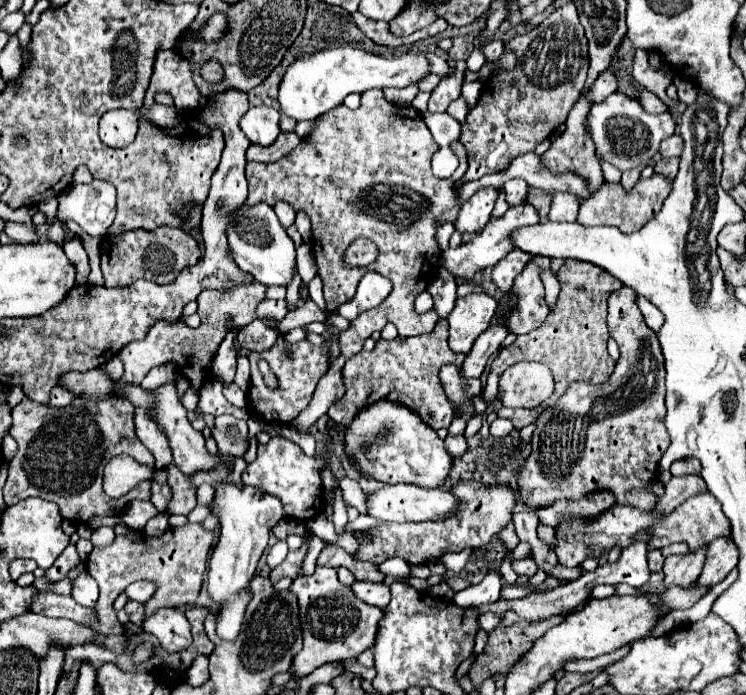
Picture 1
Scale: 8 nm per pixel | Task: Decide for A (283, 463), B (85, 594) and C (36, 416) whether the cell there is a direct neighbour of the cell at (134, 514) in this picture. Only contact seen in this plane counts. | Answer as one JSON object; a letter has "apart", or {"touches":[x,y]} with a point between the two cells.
{"A":"apart","B":"apart","C":{"touches":[132,500]}}

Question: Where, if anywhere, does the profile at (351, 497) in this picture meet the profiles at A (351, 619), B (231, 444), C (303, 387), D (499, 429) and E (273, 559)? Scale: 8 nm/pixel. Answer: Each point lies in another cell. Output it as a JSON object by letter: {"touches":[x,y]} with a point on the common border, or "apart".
{"A":"apart","B":"apart","C":"apart","D":"apart","E":"apart"}

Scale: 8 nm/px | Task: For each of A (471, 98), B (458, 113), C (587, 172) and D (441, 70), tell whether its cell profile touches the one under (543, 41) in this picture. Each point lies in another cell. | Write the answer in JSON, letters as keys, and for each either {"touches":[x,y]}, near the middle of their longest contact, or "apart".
{"A":{"touches":[479,97]},"B":{"touches":[466,117]},"C":{"touches":[572,107]},"D":"apart"}

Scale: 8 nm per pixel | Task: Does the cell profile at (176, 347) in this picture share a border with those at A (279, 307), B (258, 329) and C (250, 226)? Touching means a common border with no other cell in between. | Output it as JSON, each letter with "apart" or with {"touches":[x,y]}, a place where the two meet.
{"A":{"touches":[257,307]},"B":{"touches":[247,323]},"C":{"touches":[261,283]}}

